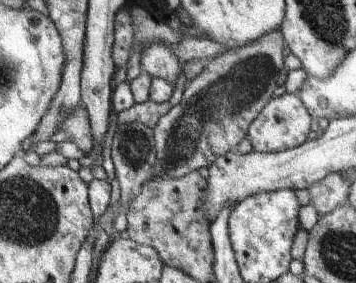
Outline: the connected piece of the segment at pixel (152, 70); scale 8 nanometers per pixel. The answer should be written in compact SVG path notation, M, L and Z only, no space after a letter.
M153 42L145 47L141 54L141 69L149 76L167 80L175 86L179 74L182 73L178 58L167 43Z

